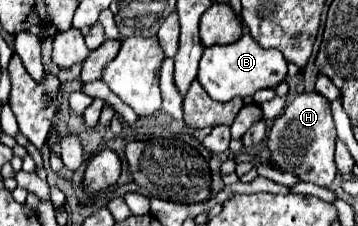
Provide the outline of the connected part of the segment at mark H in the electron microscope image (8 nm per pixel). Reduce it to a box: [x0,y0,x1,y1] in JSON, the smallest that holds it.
[268,92,336,186]

